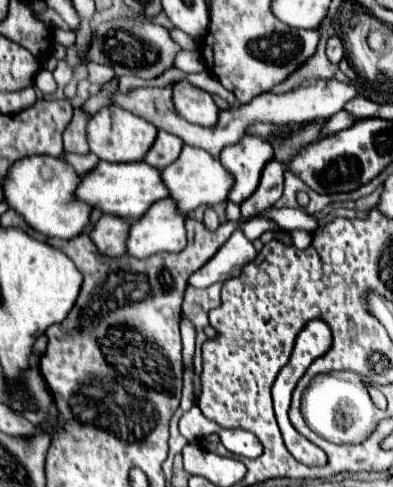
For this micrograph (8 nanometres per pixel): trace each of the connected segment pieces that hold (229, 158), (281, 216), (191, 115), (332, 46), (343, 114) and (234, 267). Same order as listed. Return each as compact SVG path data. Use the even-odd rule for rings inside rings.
M244 135L240 143L226 147L220 153L220 163L226 171L230 171L234 185L228 193L228 201L242 203L246 201L258 187L258 179L262 167L272 159L272 147L252 135Z
M270 208L261 212L257 217L269 218L287 231L306 230L314 232L318 227L318 222L301 209Z
M178 81L172 85L172 103L176 113L190 123L212 127L218 121L218 107L210 93L190 85L188 81Z
M332 35L332 37L328 39L326 53L328 53L328 57L330 57L332 63L340 63L340 59L344 57L344 43L342 43L342 39L340 39L338 35Z
M342 109L342 111L338 111L332 119L328 119L328 123L326 123L324 129L322 129L322 135L338 133L338 131L342 131L342 129L348 129L348 127L352 127L356 121L358 121L358 119L356 119L350 111Z
M234 231L230 239L218 249L218 253L204 267L190 275L188 285L204 289L214 283L224 283L226 279L240 275L240 269L254 257L256 257L254 245L242 235L242 231ZM200 273L204 273L204 277L200 277Z

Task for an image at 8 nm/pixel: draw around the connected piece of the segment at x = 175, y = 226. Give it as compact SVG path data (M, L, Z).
M172 199L156 201L136 223L130 225L126 253L148 259L156 253L178 253L186 247L184 215L176 211Z

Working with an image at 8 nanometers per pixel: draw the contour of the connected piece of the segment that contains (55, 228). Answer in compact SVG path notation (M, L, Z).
M24 157L16 161L4 177L4 201L10 209L18 211L24 221L46 237L72 239L88 225L92 207L74 199L74 189L80 175L62 157Z

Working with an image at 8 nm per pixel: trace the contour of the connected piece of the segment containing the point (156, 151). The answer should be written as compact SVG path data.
M158 131L158 137L154 141L154 145L150 147L150 151L144 155L144 161L156 169L164 169L170 163L174 163L182 151L184 141L172 133L166 131Z

